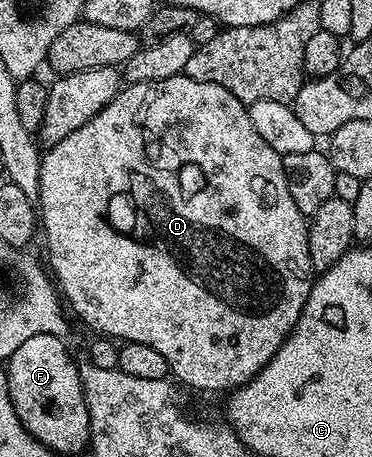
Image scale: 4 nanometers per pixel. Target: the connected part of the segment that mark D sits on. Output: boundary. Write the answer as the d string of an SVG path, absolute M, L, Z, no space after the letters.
M183 74L174 78L166 78L162 82L150 82L149 84L138 82L121 87L119 94L105 108L98 110L98 114L94 114L94 118L90 118L78 130L74 130L74 134L66 134L66 138L62 138L62 142L51 145L41 155L38 220L42 225L42 236L44 232L44 240L48 243L49 265L47 264L47 267L54 277L55 287L58 289L59 295L66 301L67 307L69 309L72 307L80 315L81 322L89 324L101 337L111 338L116 342L154 346L154 350L158 350L158 354L162 354L162 358L166 358L171 375L181 385L184 383L186 387L197 388L200 392L228 394L244 384L249 384L266 367L270 358L274 358L274 354L280 349L284 339L294 330L314 283L314 269L310 262L310 246L308 245L308 220L302 214L302 210L298 210L298 206L294 206L294 198L290 198L290 186L286 186L286 174L284 173L284 157L279 156L274 150L274 146L269 146L258 135L258 130L254 130L254 122L250 122L248 105L243 104L238 98L234 98L234 94L230 94L230 90L226 90L226 86L218 86L214 82L198 82Z

